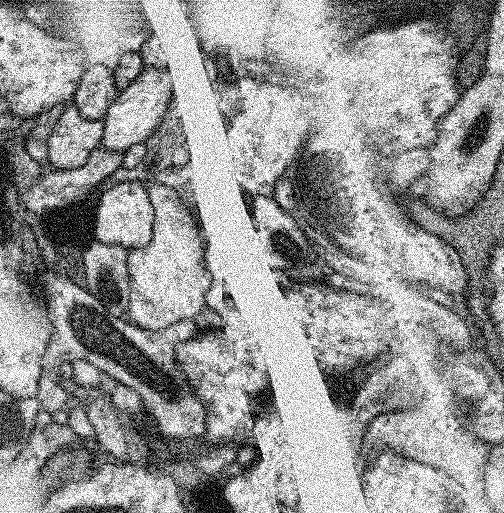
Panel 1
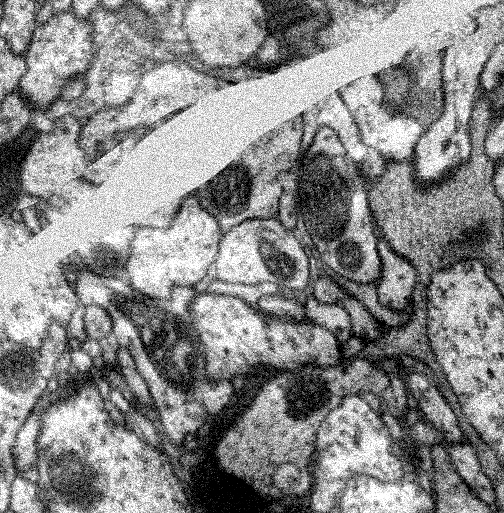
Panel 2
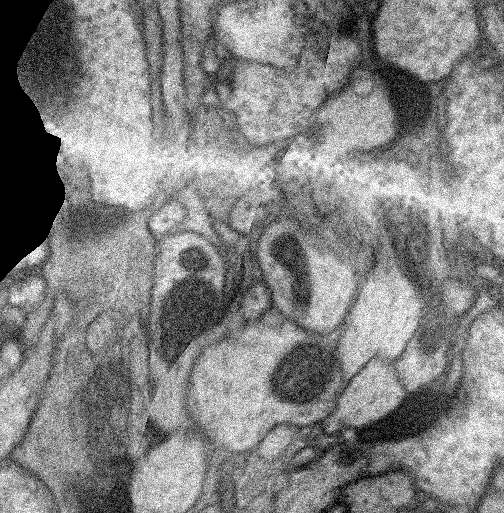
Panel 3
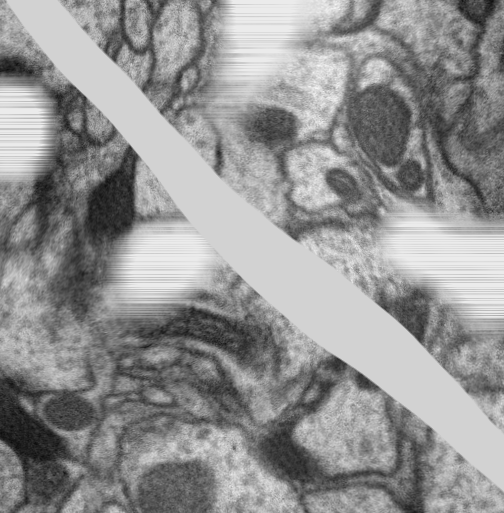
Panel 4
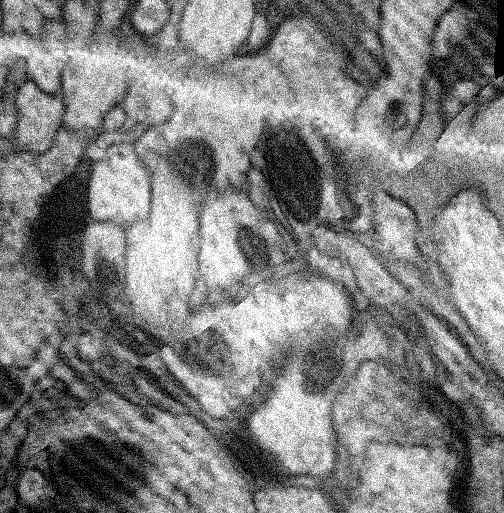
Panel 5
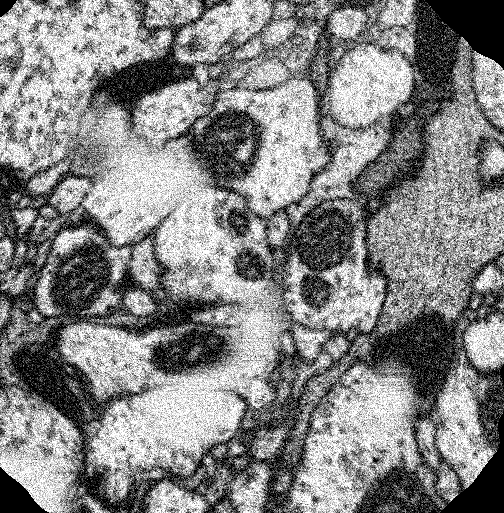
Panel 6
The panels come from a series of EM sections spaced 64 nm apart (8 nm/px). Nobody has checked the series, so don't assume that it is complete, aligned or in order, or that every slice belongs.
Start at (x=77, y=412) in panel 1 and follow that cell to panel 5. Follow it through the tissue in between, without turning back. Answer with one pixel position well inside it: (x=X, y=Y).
(x=83, y=391)

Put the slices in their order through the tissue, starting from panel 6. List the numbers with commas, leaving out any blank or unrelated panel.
6, 3, 2, 5, 4, 1

